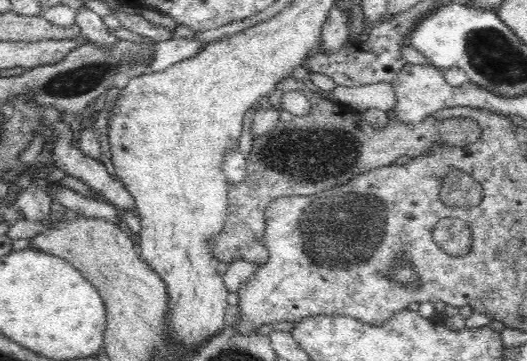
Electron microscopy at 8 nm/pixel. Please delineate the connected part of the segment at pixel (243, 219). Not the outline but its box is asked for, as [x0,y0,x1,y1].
[209,77,481,266]

